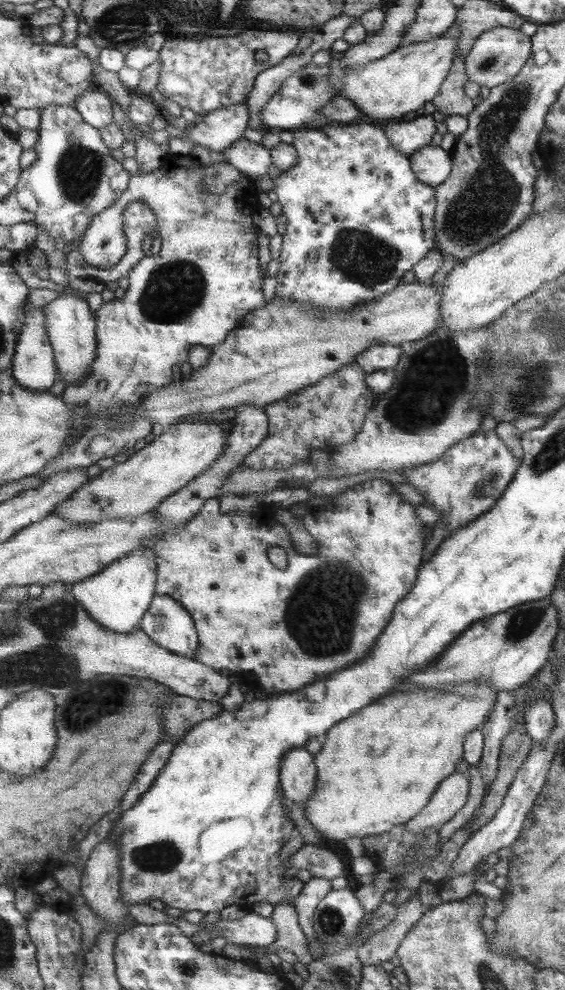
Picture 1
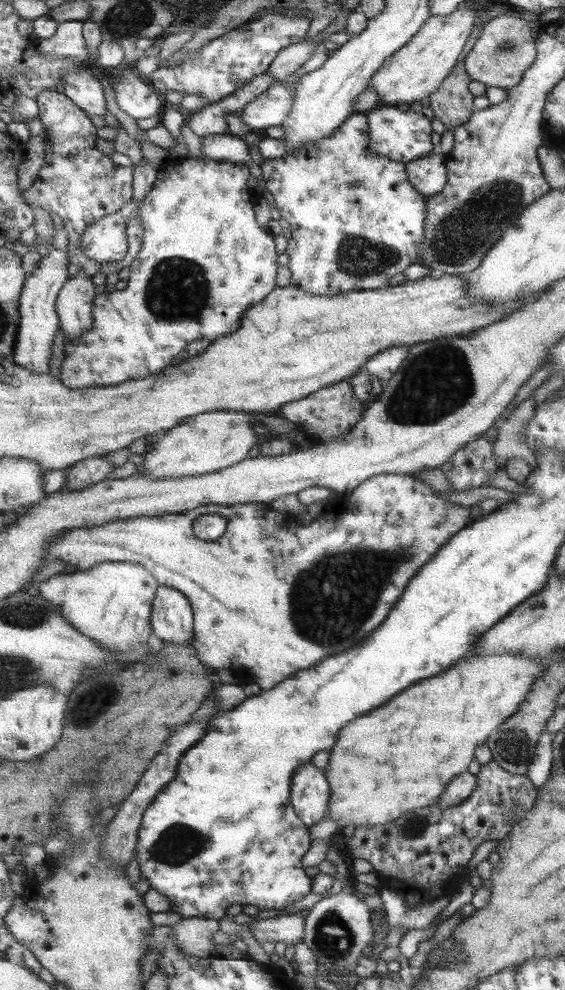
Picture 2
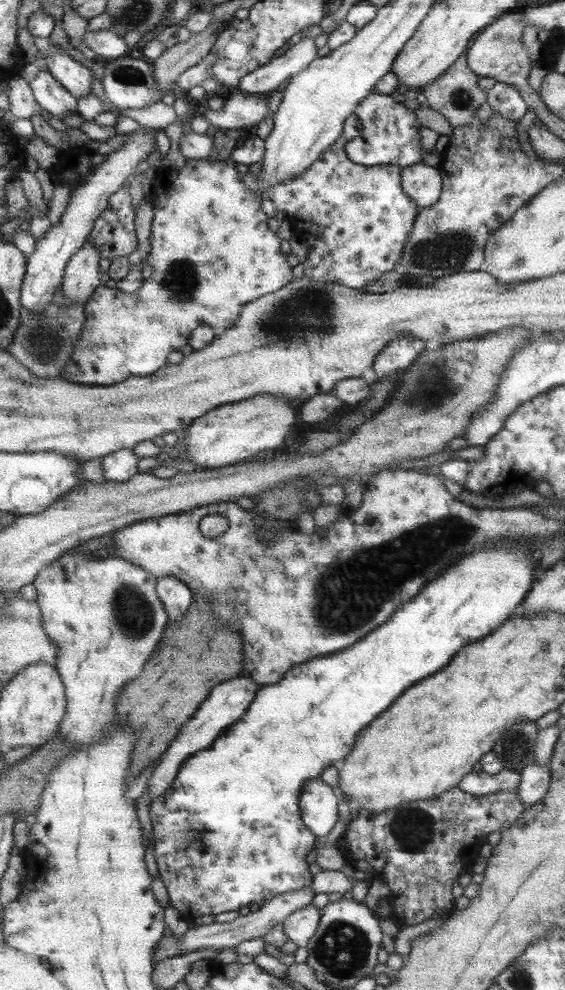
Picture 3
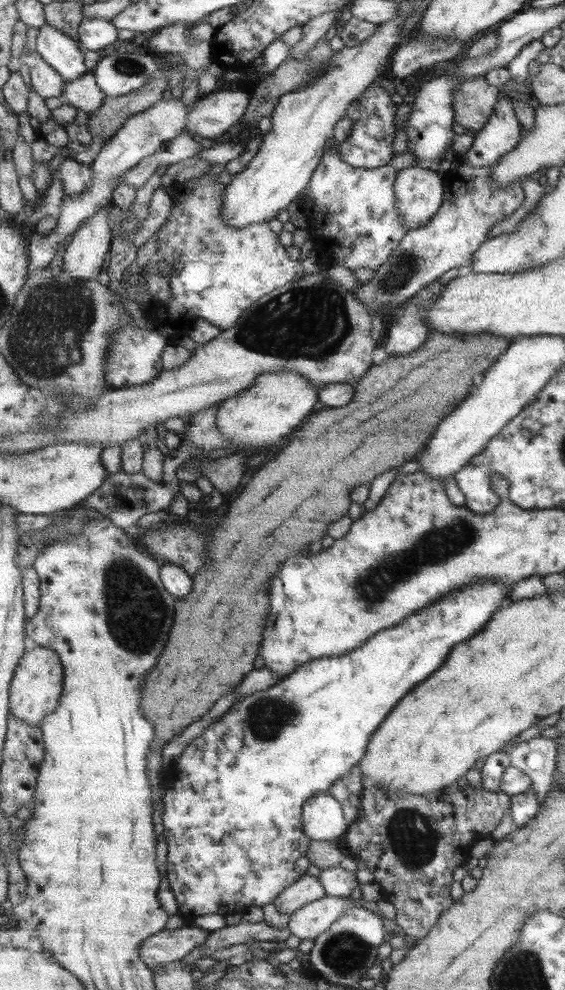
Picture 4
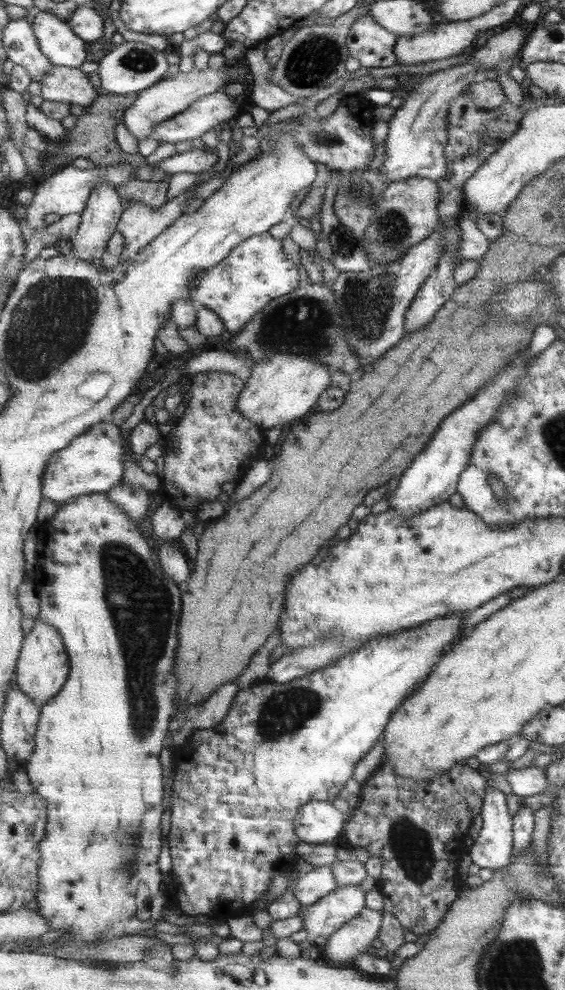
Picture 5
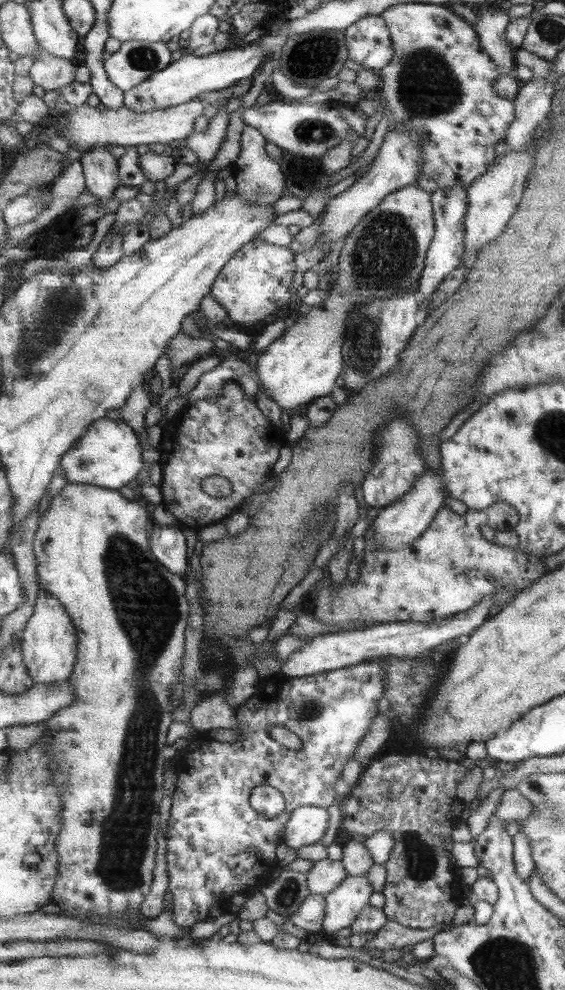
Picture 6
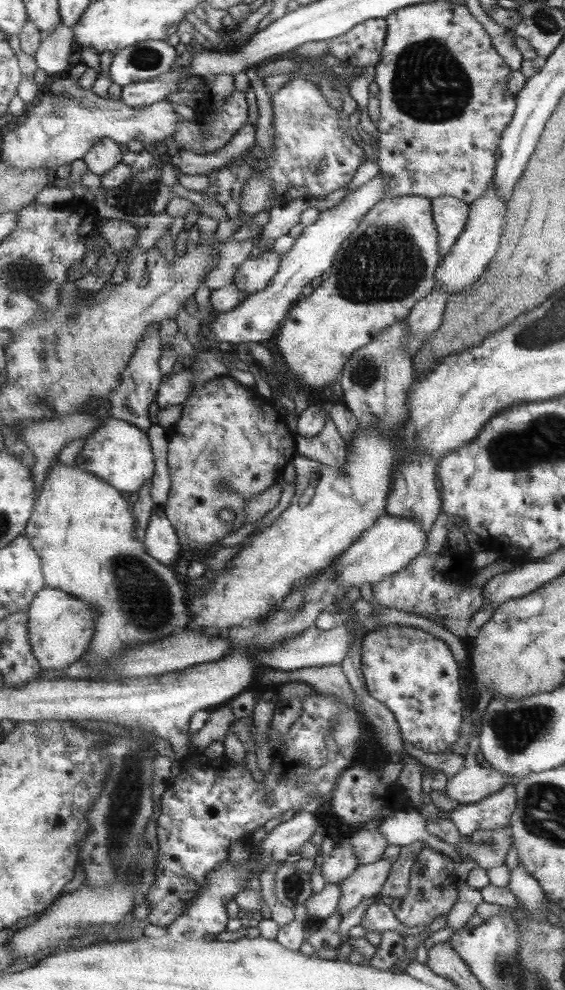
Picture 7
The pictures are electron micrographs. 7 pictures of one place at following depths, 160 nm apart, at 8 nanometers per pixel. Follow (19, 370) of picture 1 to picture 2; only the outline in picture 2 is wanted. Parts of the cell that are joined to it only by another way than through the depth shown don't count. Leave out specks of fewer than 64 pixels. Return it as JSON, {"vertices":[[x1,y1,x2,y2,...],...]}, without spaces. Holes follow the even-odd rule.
{"vertices":[[50,250,38,264,38,268,28,277,20,301,22,321,18,332,13,359,21,367,37,374,51,372,51,358,53,358,53,342,60,328,60,316,57,312,57,302,61,289,69,276,69,250]]}

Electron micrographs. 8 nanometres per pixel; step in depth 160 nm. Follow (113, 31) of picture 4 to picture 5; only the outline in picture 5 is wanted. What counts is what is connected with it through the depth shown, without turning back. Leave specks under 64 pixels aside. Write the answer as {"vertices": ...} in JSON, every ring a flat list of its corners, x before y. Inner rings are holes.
{"vertices":[[80,6,69,20,69,24,85,43,99,42,105,34,104,16,93,6]]}

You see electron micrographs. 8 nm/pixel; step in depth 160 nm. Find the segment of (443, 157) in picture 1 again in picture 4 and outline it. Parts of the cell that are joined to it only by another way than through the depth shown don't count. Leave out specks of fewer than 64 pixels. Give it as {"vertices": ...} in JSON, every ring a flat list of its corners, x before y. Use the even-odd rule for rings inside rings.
{"vertices":[[419,165,400,170,396,180,397,208,405,228,423,228,444,203,446,176]]}

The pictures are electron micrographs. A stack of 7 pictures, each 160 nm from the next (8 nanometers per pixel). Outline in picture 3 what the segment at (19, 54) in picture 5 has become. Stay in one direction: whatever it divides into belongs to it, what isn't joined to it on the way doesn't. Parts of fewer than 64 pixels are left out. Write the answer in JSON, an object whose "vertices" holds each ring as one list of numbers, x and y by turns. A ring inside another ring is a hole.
{"vertices":[[44,68,30,83,37,102,57,120,65,120,69,114,79,115,79,99,68,91,54,76]]}

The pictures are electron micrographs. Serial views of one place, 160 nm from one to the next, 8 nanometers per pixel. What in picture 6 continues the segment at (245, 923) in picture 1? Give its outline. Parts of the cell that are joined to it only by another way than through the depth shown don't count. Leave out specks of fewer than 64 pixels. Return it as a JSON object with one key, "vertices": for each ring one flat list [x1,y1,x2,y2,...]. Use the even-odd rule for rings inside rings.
{"vertices":[[367,875,348,876,337,890,326,896,324,934,331,937,346,926,350,927,370,904,373,893]]}

